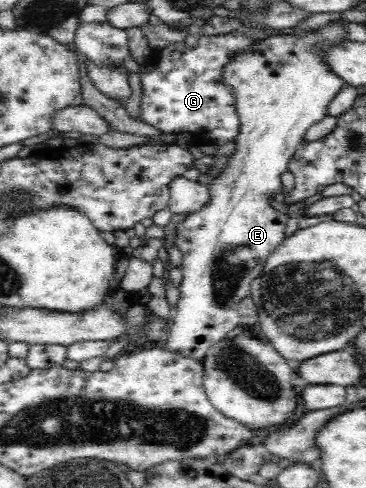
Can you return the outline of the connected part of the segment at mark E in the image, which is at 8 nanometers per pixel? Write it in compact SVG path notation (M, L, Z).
M338 19L338 21L330 21L322 27L318 27L314 31L314 36L307 37L293 37L293 36L274 36L268 39L264 39L260 44L255 46L255 53L239 56L234 59L232 63L229 64L225 69L225 79L226 82L236 91L236 99L238 106L238 114L240 114L240 133L237 137L233 139L236 149L233 151L232 155L228 157L226 167L218 175L218 177L213 180L206 181L206 186L210 188L212 192L212 201L208 207L204 207L202 211L198 213L192 213L192 215L187 216L184 221L176 225L176 237L174 237L174 245L176 249L180 249L182 253L182 281L180 282L179 291L180 298L176 303L177 313L173 317L172 327L170 327L170 335L168 339L163 342L165 347L170 348L170 350L178 352L178 354L183 356L188 356L192 359L203 361L204 354L210 346L214 343L220 341L222 338L232 331L236 326L241 324L241 315L238 313L239 303L245 297L251 295L251 283L254 279L258 278L263 273L263 267L273 251L282 245L282 241L285 239L284 229L288 225L288 214L284 215L278 210L275 210L268 201L274 197L274 193L282 192L282 184L280 181L280 176L282 173L287 171L288 162L292 159L292 155L297 151L298 145L306 135L306 131L309 127L312 127L318 121L322 121L328 113L329 105L333 102L334 97L338 95L338 92L342 90L347 84L333 71L333 67L326 62L326 53L330 51L330 48L334 48L343 45L345 42L349 41L349 33L347 26L349 25L346 19Z

